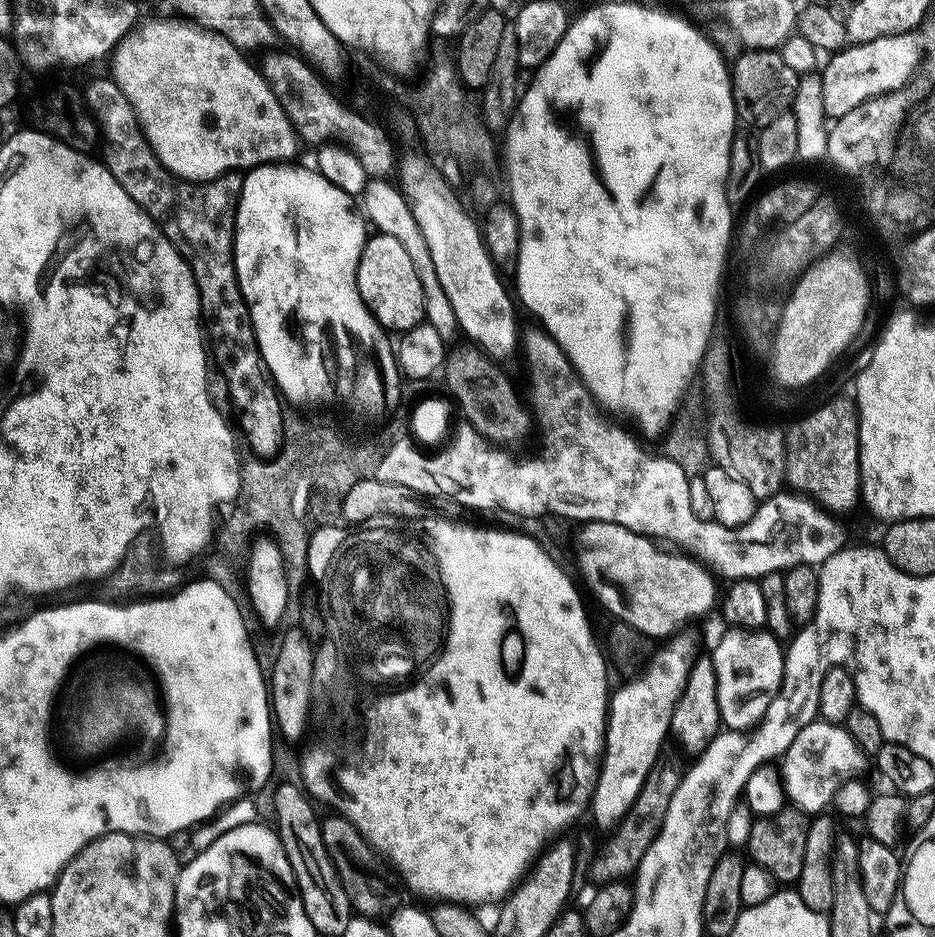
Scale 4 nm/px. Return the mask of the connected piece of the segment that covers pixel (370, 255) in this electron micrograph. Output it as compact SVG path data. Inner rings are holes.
M382 232L365 239L356 281L362 302L372 311L380 327L389 333L403 334L425 323L422 284L406 250L395 238L390 238L390 234Z

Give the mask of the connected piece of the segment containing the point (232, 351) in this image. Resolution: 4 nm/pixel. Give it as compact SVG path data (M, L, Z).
M111 78L90 81L86 103L103 139L116 147L106 157L108 169L114 178L118 178L122 190L126 190L141 210L160 225L169 242L192 267L200 295L202 324L210 341L210 356L224 375L230 404L240 411L240 428L244 431L245 442L257 457L262 457L265 452L275 455L284 439L286 410L280 406L281 393L260 359L252 319L236 277L236 207L244 176L240 172L228 172L207 182L178 182L152 153L126 94L122 94Z

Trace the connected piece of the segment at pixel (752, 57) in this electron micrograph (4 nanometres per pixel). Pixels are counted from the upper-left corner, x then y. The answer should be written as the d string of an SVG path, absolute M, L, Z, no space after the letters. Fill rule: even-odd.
M754 48L745 50L737 60L731 61L732 97L741 125L749 124L753 130L761 130L791 109L800 76L797 69L780 54L776 50Z

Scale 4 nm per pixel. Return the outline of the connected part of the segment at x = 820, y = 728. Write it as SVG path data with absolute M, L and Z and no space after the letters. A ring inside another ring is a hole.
M814 719L790 742L778 760L778 773L787 803L805 814L820 814L833 803L843 780L860 774L866 753L850 738L843 723Z

